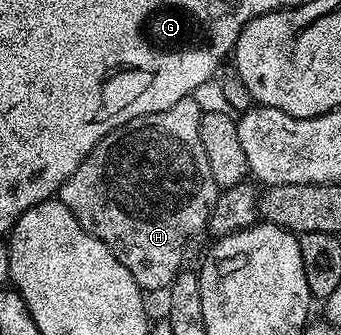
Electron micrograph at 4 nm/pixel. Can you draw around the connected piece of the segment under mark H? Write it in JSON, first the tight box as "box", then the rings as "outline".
{"box":[58,97,218,293],"outline":[[[189,97],[165,111],[136,116],[102,137],[58,192],[60,202],[78,217],[82,229],[106,244],[110,253],[130,269],[130,277],[134,277],[145,293],[163,292],[172,286],[176,274],[182,270],[180,262],[192,234],[208,227],[212,206],[218,198],[218,188],[206,162],[206,149],[202,149],[202,136],[198,134],[201,114],[194,99]]]}

